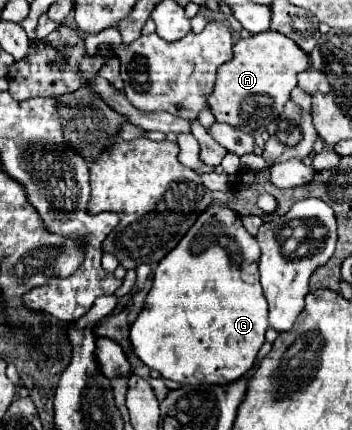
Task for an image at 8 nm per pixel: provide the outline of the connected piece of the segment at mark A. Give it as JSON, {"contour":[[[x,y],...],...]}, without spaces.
{"contour":[[[262,31],[258,35],[252,35],[250,39],[240,39],[234,45],[234,57],[232,61],[224,63],[218,71],[216,89],[210,95],[210,109],[218,123],[228,123],[232,127],[250,127],[250,129],[264,129],[268,127],[278,115],[282,113],[282,107],[286,101],[290,101],[290,91],[296,87],[296,75],[300,71],[306,71],[310,67],[310,57],[286,35],[278,31]]]}

